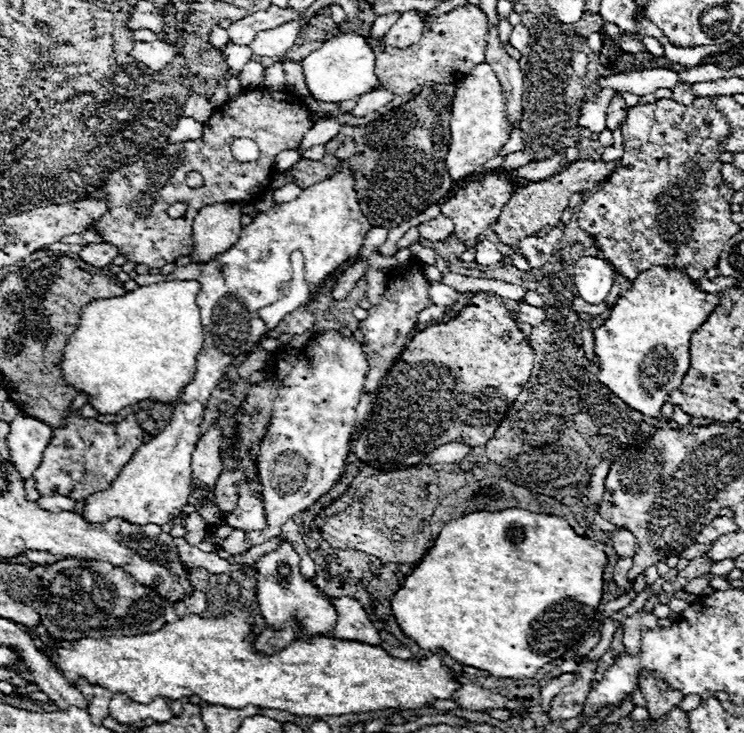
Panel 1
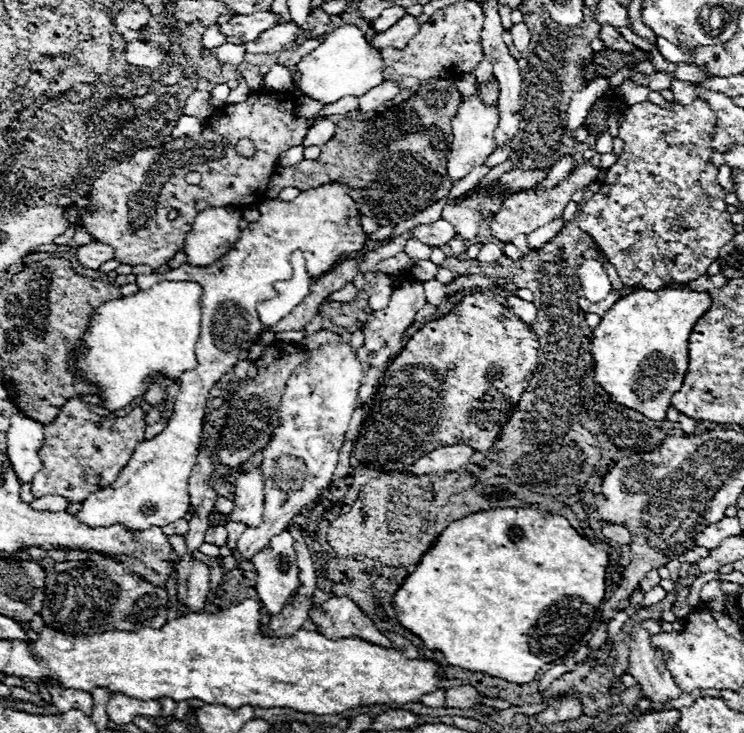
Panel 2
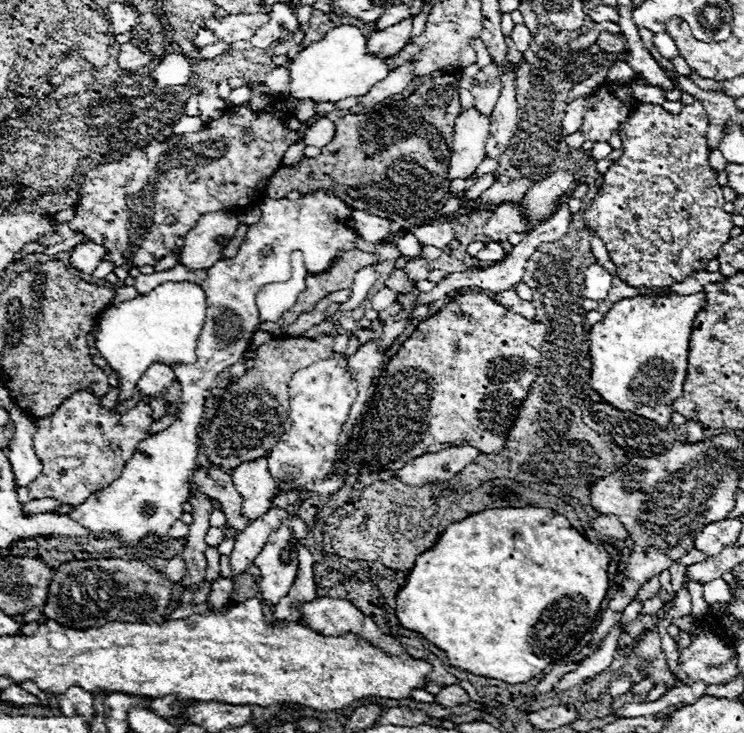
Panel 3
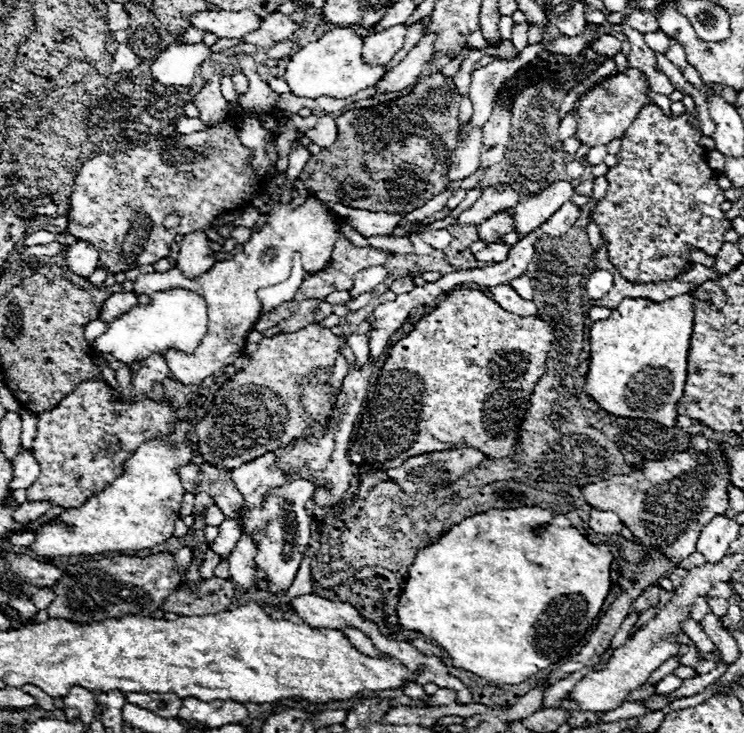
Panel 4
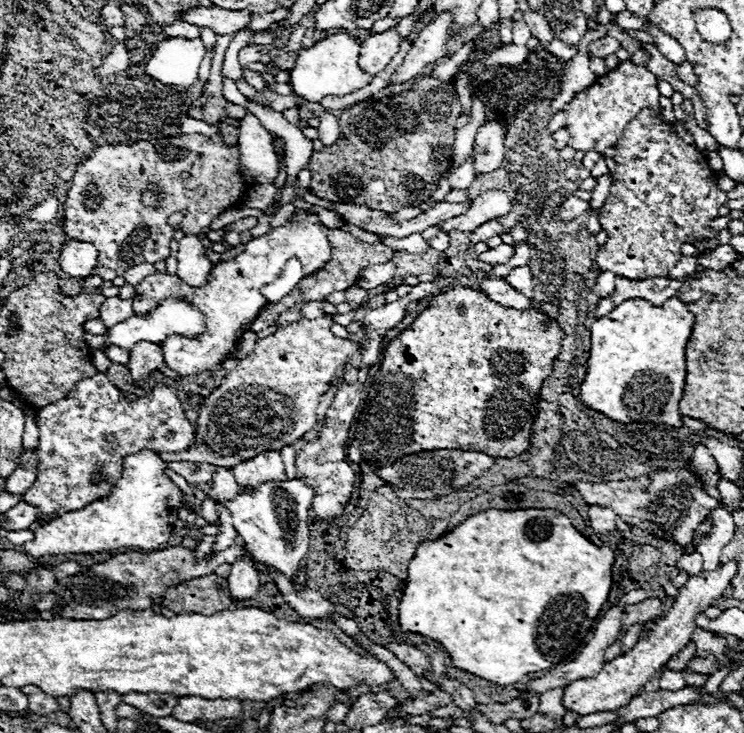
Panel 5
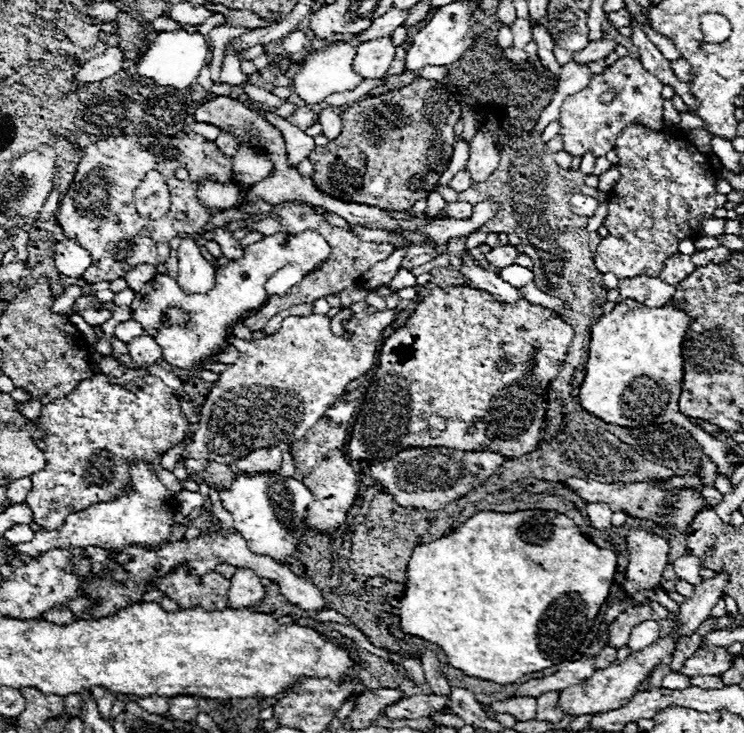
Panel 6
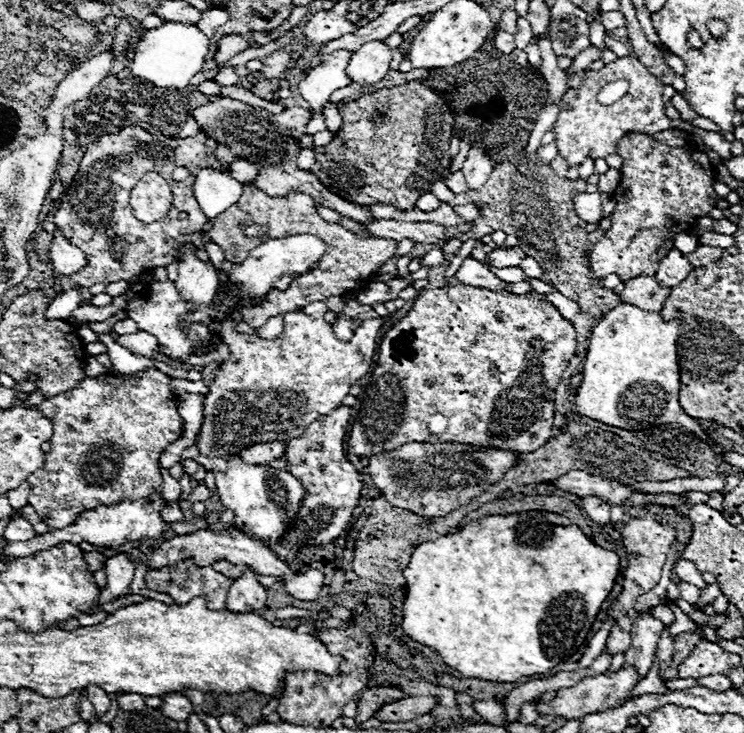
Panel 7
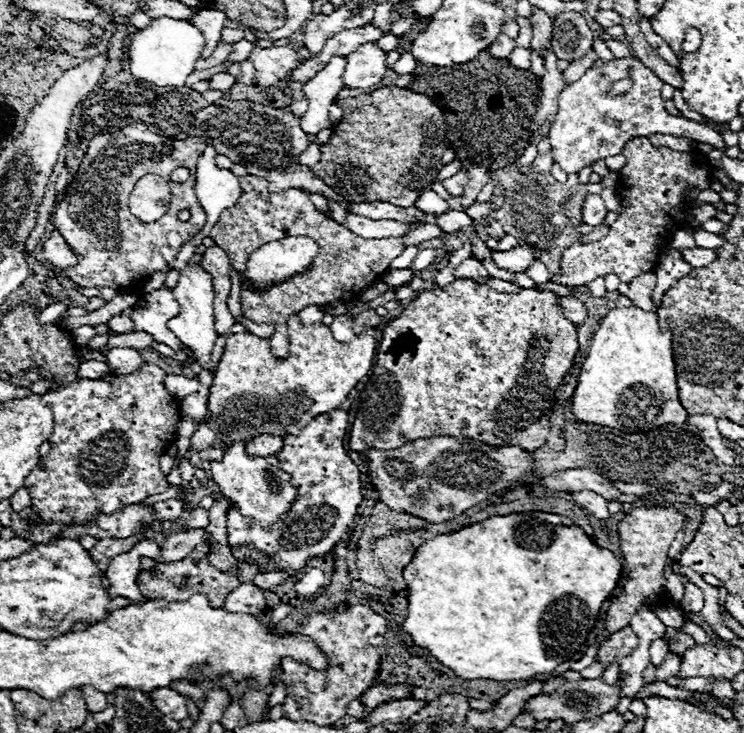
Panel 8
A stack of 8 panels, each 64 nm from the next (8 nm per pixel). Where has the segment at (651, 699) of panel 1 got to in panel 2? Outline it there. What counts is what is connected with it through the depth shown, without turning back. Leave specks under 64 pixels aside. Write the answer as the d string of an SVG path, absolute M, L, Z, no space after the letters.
M642 620L630 626L630 670L628 674L634 676L642 688L642 694L650 700L652 710L662 710L664 704L678 698L682 690L674 684L674 678L664 668L660 654L652 650L648 636L660 632L660 622Z

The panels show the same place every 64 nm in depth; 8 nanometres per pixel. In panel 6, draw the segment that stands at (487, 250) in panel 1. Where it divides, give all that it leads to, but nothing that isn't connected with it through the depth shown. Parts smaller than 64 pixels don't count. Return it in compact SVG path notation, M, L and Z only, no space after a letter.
M496 246L496 248L492 248L488 254L484 254L484 258L490 262L490 264L494 264L496 268L506 268L506 266L510 266L512 262L514 262L514 258L518 256L518 250L514 248L514 246Z

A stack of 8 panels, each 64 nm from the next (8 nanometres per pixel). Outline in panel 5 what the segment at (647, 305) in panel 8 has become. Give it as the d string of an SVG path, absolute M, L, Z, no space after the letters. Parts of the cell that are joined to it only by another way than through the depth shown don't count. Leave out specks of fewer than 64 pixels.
M622 276L616 278L616 290L612 292L612 302L618 306L628 298L642 298L650 304L664 304L670 296L682 288L682 280L668 280L668 278L650 278L650 280L624 280Z

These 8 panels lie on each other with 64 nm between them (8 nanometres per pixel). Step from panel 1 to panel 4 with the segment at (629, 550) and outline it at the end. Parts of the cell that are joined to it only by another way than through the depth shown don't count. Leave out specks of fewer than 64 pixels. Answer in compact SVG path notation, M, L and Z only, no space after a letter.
M592 510L590 512L590 528L596 534L620 534L622 532L622 522L620 522L618 514L614 514L614 512Z

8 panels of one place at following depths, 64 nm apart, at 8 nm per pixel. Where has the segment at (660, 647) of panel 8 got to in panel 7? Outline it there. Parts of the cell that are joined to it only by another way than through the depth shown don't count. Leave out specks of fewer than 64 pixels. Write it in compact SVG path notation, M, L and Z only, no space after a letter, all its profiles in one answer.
M655 655L648 674L632 690L632 697L642 694L665 694L670 691L658 676L659 661L659 658Z

